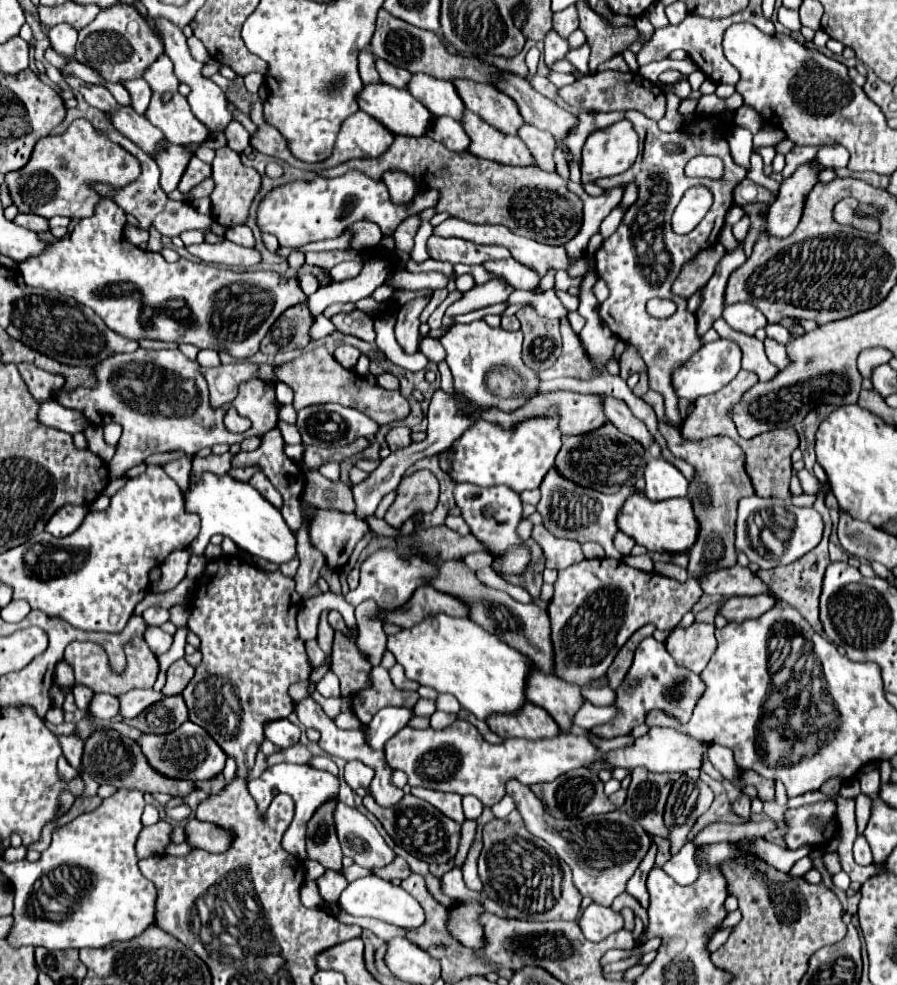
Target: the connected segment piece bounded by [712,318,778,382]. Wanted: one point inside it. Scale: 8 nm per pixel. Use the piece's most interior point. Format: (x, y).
(754, 359)

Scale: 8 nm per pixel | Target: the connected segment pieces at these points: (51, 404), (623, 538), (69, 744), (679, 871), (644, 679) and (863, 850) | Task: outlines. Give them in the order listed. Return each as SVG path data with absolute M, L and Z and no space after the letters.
M54 400L40 402L40 406L38 406L38 422L42 422L44 426L50 426L50 428L68 432L68 434L82 432L86 426L90 426L90 422L84 418L82 412L62 408Z
M618 532L616 536L614 536L614 546L616 546L616 550L620 552L620 554L630 554L630 550L634 548L634 538L630 538L630 536L626 536L626 534L622 534L622 532Z
M70 734L70 736L60 736L60 746L64 750L64 758L68 760L68 764L72 768L80 768L80 760L82 760L82 750L84 750L84 742Z
M688 840L682 846L682 850L676 856L672 856L668 860L668 864L662 866L662 870L682 886L694 884L698 880L698 874L700 874L698 866L694 862L694 854L696 854L696 844L692 840Z
M644 638L638 648L636 648L636 656L634 662L626 674L626 678L622 680L622 686L618 686L616 692L616 716L602 724L602 726L594 726L592 734L598 738L614 738L614 736L624 736L630 734L634 726L644 724L646 714L650 710L662 710L668 716L674 716L680 724L686 724L690 720L690 714L698 702L698 698L702 696L704 690L704 682L698 674L686 670L684 666L678 666L674 662L674 658L668 654L664 642L650 638Z
M858 836L854 842L854 860L862 866L872 864L872 852L870 852L870 846L868 846L864 836Z

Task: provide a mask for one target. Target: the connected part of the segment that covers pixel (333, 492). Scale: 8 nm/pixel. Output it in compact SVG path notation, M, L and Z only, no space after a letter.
M312 470L306 474L302 498L312 504L314 508L332 508L340 512L352 512L354 510L354 500L352 500L352 490L344 482L332 482L324 478L318 470Z

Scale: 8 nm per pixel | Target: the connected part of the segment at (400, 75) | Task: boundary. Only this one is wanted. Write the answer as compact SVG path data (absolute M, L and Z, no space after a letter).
M376 58L376 70L378 70L382 82L392 84L396 88L406 88L406 84L410 80L410 72L396 68L396 66L390 66L390 62L386 62L382 58Z

